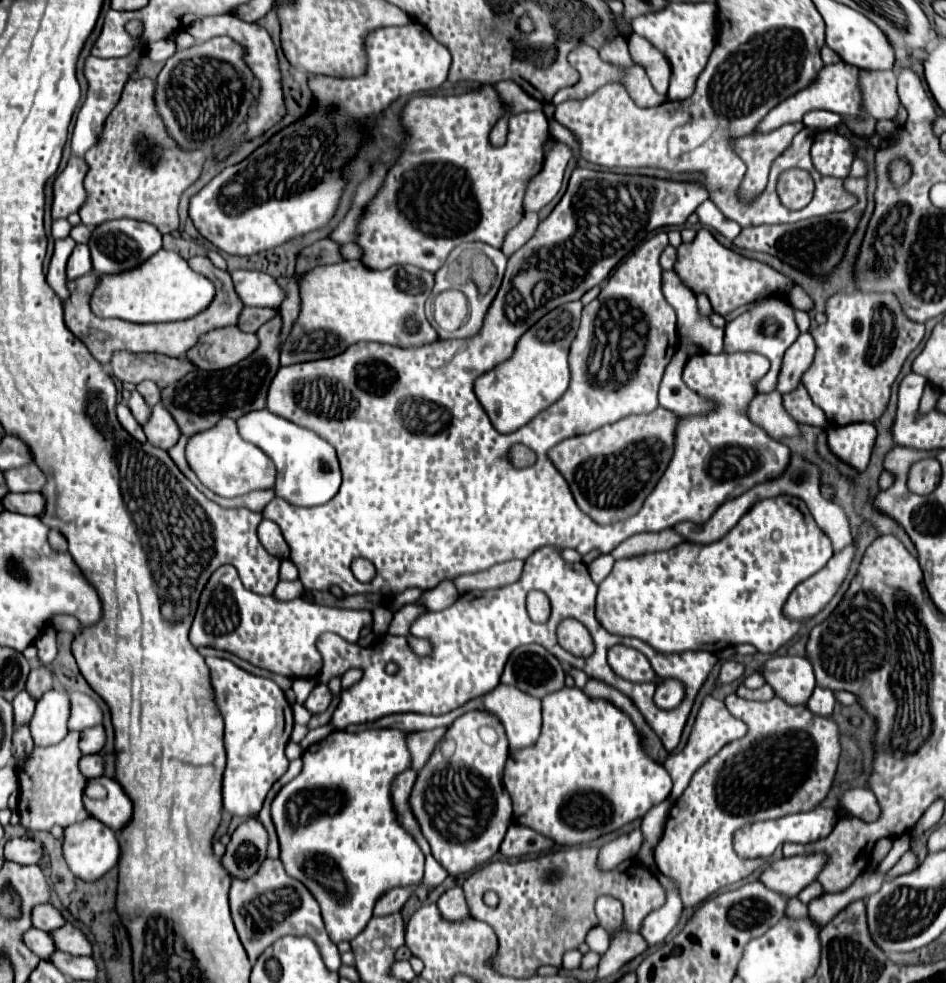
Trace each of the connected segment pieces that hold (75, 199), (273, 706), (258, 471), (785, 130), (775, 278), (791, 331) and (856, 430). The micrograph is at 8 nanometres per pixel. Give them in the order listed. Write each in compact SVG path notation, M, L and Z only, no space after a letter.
M71 156L67 168L59 172L53 182L53 218L67 218L81 208L81 204L85 202L85 174L87 162L83 158Z
M205 658L211 670L211 680L215 688L217 706L225 720L225 752L227 752L227 768L223 774L223 808L235 816L253 816L261 810L263 800L271 786L287 772L289 760L285 756L285 744L289 742L293 730L293 712L287 702L285 693L273 680L253 675L233 662L223 658Z
M223 418L223 422L217 422L215 428L205 430L189 438L187 442L187 462L191 470L197 474L197 478L215 494L223 498L235 498L243 496L251 490L267 490L275 486L275 464L271 458L263 454L257 446L245 442L235 426L235 420Z
M787 124L771 134L749 134L735 140L735 150L747 164L747 174L741 184L741 192L745 196L759 194L759 190L765 188L771 162L791 146L793 134L793 124Z
M701 228L697 232L695 240L691 242L689 264L683 264L683 266L679 264L679 278L685 282L685 286L693 294L707 294L713 311L719 316L723 316L723 318L727 314L731 314L733 310L737 310L739 306L753 302L765 288L769 288L771 294L777 294L777 292L787 294L791 290L791 286L793 286L789 276L777 272L775 268L771 268L765 262L749 260L749 258L725 248L705 228Z
M771 296L763 304L747 310L745 314L737 316L735 320L731 320L725 326L725 348L733 348L733 352L763 354L771 362L771 368L759 382L755 382L755 388L757 388L757 392L771 392L771 390L775 390L783 354L797 340L797 336L799 336L799 328L795 324L793 306L789 304L789 300L785 296Z
M873 424L833 425L826 429L831 452L857 472L863 472L869 464L869 456L877 438Z

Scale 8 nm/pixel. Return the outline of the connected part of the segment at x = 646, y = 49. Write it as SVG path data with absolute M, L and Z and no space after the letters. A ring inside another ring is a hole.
M631 34L631 38L629 38L629 54L635 64L645 68L653 88L659 94L667 94L669 76L671 76L671 66L667 62L667 58L657 48L653 48L645 38L641 38L637 34Z

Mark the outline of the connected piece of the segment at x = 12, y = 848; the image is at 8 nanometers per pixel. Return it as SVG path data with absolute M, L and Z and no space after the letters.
M31 836L13 838L5 844L5 860L17 862L17 864L37 864L41 860L41 842L33 840Z

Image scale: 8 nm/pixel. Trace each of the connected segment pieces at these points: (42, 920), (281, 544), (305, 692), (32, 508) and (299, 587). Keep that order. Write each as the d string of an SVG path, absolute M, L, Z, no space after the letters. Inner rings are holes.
M51 904L35 906L35 910L31 910L31 916L33 916L33 926L39 930L45 930L45 932L51 932L65 924L63 916Z
M263 518L257 529L258 538L263 547L273 556L280 559L289 557L289 546L285 542L279 526L267 518Z
M295 678L293 680L293 692L297 694L297 702L305 702L307 700L307 696L311 694L311 690L315 688L315 680L313 678Z
M25 492L25 494L5 494L1 500L3 508L9 512L19 512L27 516L39 516L45 510L45 498L39 492Z
M299 580L279 582L277 588L275 588L275 592L273 592L273 596L275 596L277 600L281 600L281 602L295 600L295 598L299 598L299 596L303 596L303 594L305 594L305 588L303 588L303 584L301 584Z

